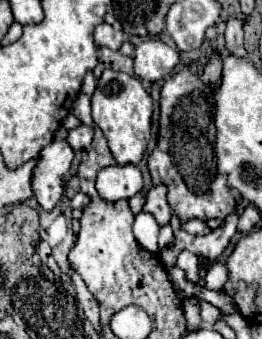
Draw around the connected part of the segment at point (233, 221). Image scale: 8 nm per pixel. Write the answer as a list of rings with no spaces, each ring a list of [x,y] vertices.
[[[231,212],[225,222],[213,230],[211,234],[203,236],[203,238],[197,238],[197,236],[191,236],[187,234],[181,224],[177,222],[177,215],[173,214],[171,217],[170,225],[173,226],[173,232],[175,232],[175,244],[172,249],[163,250],[160,258],[163,265],[169,270],[176,265],[177,256],[183,250],[189,250],[193,254],[197,254],[199,258],[203,258],[203,262],[199,262],[199,282],[197,286],[203,286],[205,284],[205,274],[207,274],[207,268],[211,262],[217,262],[219,256],[225,252],[225,248],[229,246],[233,234],[237,232],[237,220],[239,220],[239,214]]]

